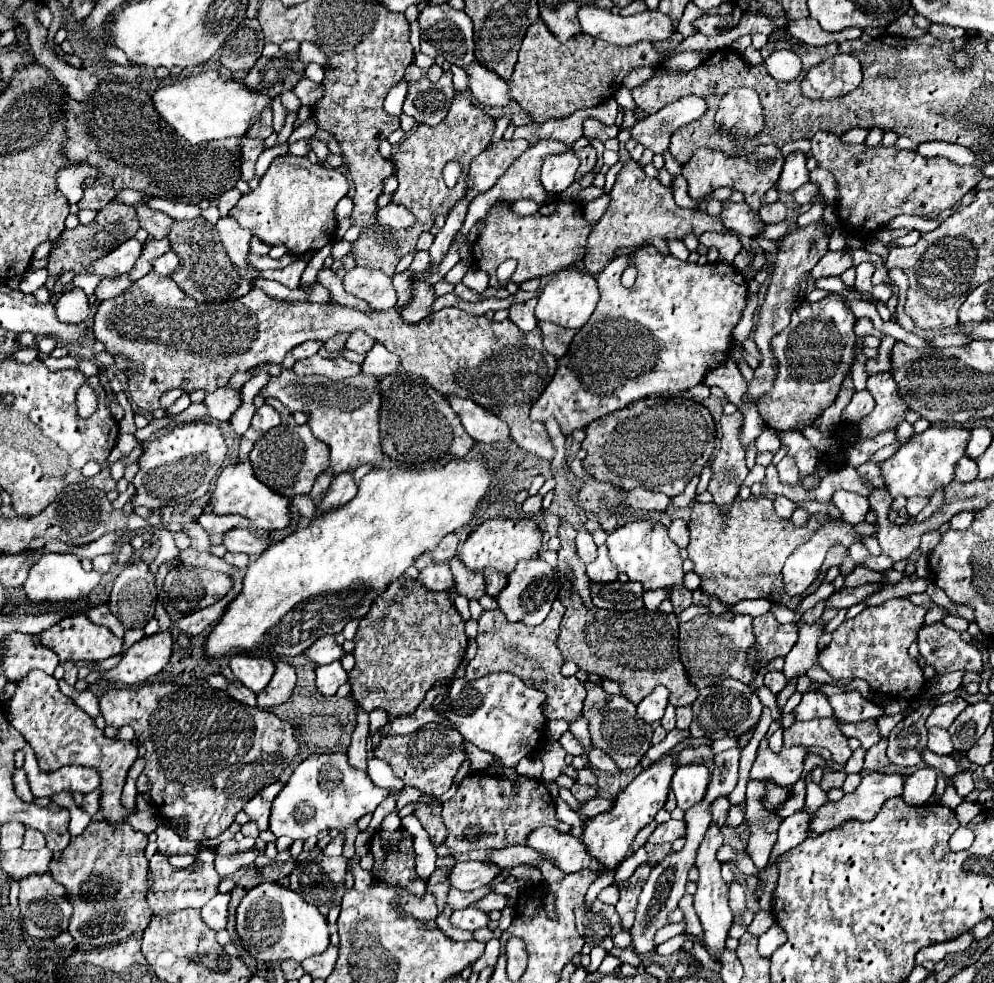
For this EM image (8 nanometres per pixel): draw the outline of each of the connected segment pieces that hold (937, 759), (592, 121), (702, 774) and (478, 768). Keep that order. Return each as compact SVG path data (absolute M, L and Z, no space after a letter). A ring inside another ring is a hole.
M928 748L922 750L922 760L924 760L928 766L932 766L932 768L942 770L948 778L952 778L954 774L960 772L958 762L956 762L952 756L940 756L940 754L934 754L934 752L930 752Z
M586 118L582 122L582 126L584 126L584 136L588 140L598 138L598 140L606 142L608 138L616 138L618 136L618 126L606 126L600 120L596 120L596 118Z
M704 764L680 766L672 778L672 792L676 794L678 808L688 810L702 800L706 786L710 782L710 772Z
M464 739L464 750L466 750L466 756L470 760L470 771L472 773L481 772L493 763L492 754L480 750L466 739Z

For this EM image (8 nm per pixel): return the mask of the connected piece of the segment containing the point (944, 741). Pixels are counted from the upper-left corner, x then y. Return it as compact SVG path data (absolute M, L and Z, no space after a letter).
M930 728L928 730L928 748L930 750L954 750L948 730L944 730L944 728Z

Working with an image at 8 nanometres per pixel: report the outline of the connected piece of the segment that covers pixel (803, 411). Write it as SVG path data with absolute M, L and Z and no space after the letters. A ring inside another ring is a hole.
M828 294L818 302L802 302L792 312L792 322L772 340L774 356L778 360L778 376L774 388L758 400L760 416L768 428L802 430L836 400L840 384L852 366L854 354L854 322L856 316L850 304L836 294Z

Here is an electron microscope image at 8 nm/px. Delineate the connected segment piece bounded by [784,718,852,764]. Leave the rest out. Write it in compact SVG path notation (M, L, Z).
M822 718L812 722L794 722L788 730L784 730L784 746L824 746L832 752L832 760L844 764L852 750L848 748L846 736L840 732L838 722L834 718Z

